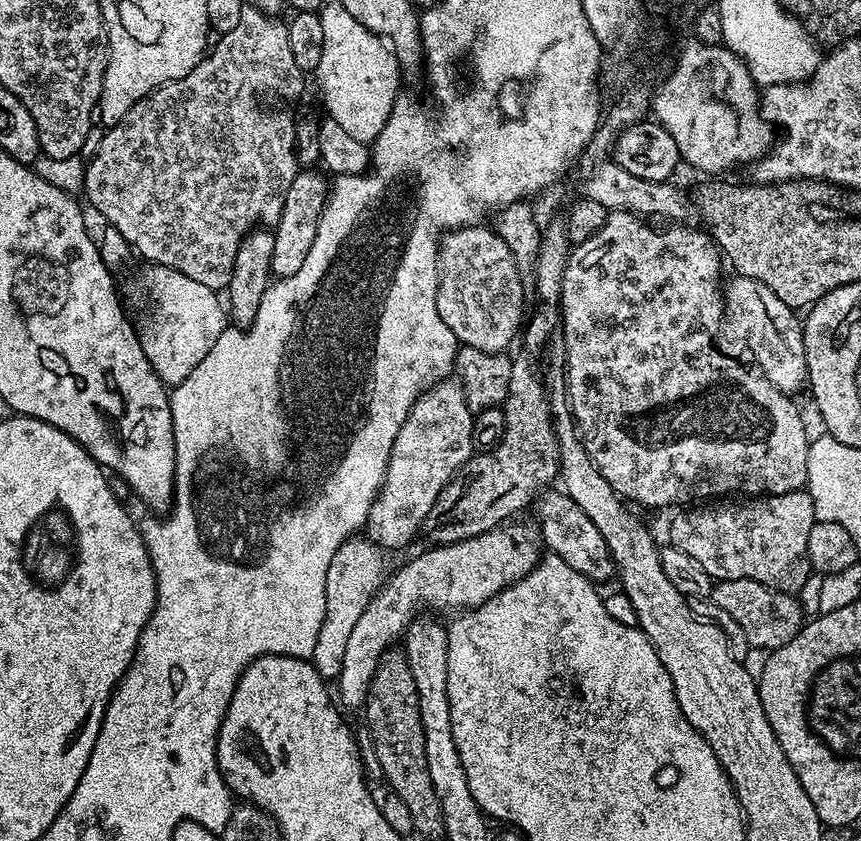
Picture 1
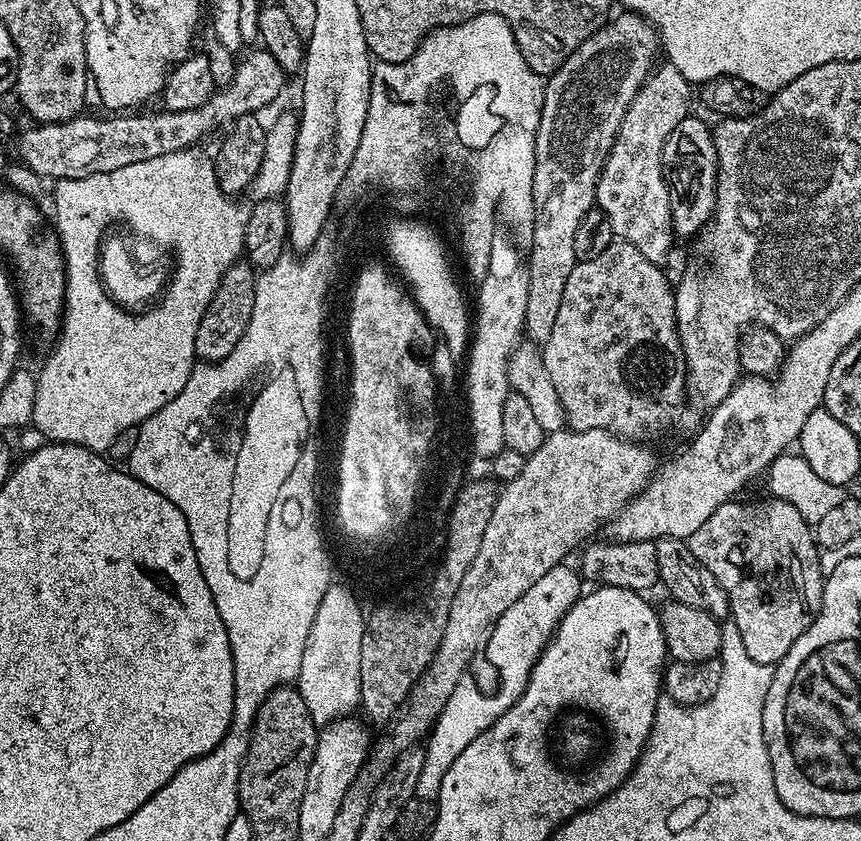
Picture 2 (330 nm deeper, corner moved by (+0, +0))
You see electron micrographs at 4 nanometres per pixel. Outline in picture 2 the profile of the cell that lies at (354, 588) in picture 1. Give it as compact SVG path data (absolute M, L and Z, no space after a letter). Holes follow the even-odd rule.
M334 588L330 590L330 594L326 596L318 620L312 628L310 634L310 642L306 648L306 654L302 658L302 670L295 680L295 687L300 689L302 694L302 702L306 702L306 710L310 714L310 718L317 726L333 724L335 720L342 716L347 716L360 703L360 676L361 669L361 646L362 634L364 633L364 621L366 616L358 616L358 610L350 598L350 594L342 588Z

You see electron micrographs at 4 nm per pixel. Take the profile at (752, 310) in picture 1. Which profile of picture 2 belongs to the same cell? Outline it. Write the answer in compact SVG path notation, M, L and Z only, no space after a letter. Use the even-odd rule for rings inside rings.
M664 62L659 65L649 76L648 81L638 90L638 94L634 98L634 102L630 102L630 106L626 110L626 118L622 118L622 126L618 130L618 134L614 138L614 146L610 150L610 154L606 158L606 162L600 171L598 178L598 186L596 187L596 203L595 207L601 208L606 214L606 218L610 218L610 226L612 227L613 237L630 242L630 246L635 246L641 254L646 254L646 258L650 258L650 262L661 266L667 265L668 255L672 252L672 240L674 241L674 233L672 231L672 215L670 214L670 198L668 197L668 182L664 174L664 147L670 138L670 134L674 134L674 126L678 126L678 122L682 122L690 114L693 100L694 104L694 88L689 84L686 78L682 78L682 74L674 67L674 65Z

